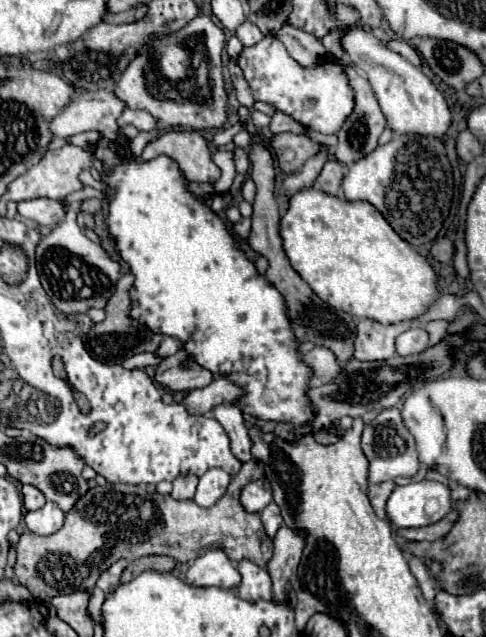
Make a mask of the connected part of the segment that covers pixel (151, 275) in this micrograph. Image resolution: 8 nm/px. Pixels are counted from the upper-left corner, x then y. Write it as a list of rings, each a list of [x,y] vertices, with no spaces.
[[[158,155],[150,161],[124,159],[122,163],[112,165],[106,171],[102,171],[100,177],[102,177],[102,183],[106,183],[106,203],[108,203],[106,225],[108,225],[108,233],[114,239],[114,247],[116,247],[120,259],[130,265],[130,273],[134,275],[134,285],[130,289],[130,299],[132,299],[130,317],[144,323],[152,333],[160,333],[160,335],[168,335],[168,337],[178,339],[180,347],[186,351],[186,355],[190,359],[194,359],[200,367],[208,369],[210,373],[222,373],[222,375],[226,375],[228,381],[242,387],[244,395],[236,401],[242,407],[242,413],[248,413],[248,415],[252,415],[256,419],[264,419],[264,421],[292,423],[294,427],[302,427],[302,425],[310,423],[314,419],[314,407],[312,407],[312,401],[308,399],[308,381],[312,379],[312,369],[310,369],[310,365],[304,363],[302,353],[298,351],[298,339],[294,337],[294,331],[290,327],[288,307],[286,307],[284,297],[264,275],[260,275],[256,271],[254,261],[242,251],[240,241],[230,231],[228,223],[222,217],[218,217],[202,199],[198,199],[188,189],[188,181],[184,179],[184,173],[180,171],[178,163],[170,157],[166,157],[166,155]]]

